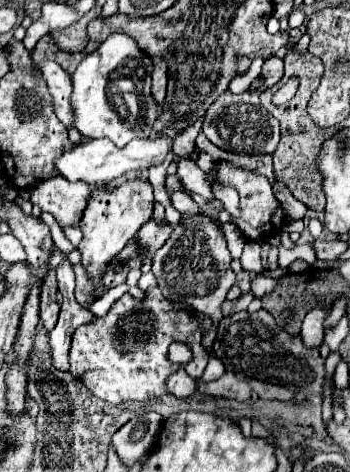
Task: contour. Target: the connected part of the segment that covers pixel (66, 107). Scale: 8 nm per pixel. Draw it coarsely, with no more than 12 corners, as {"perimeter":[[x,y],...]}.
{"perimeter":[[55,61],[35,65],[53,95],[59,121],[73,123],[71,75]]}

